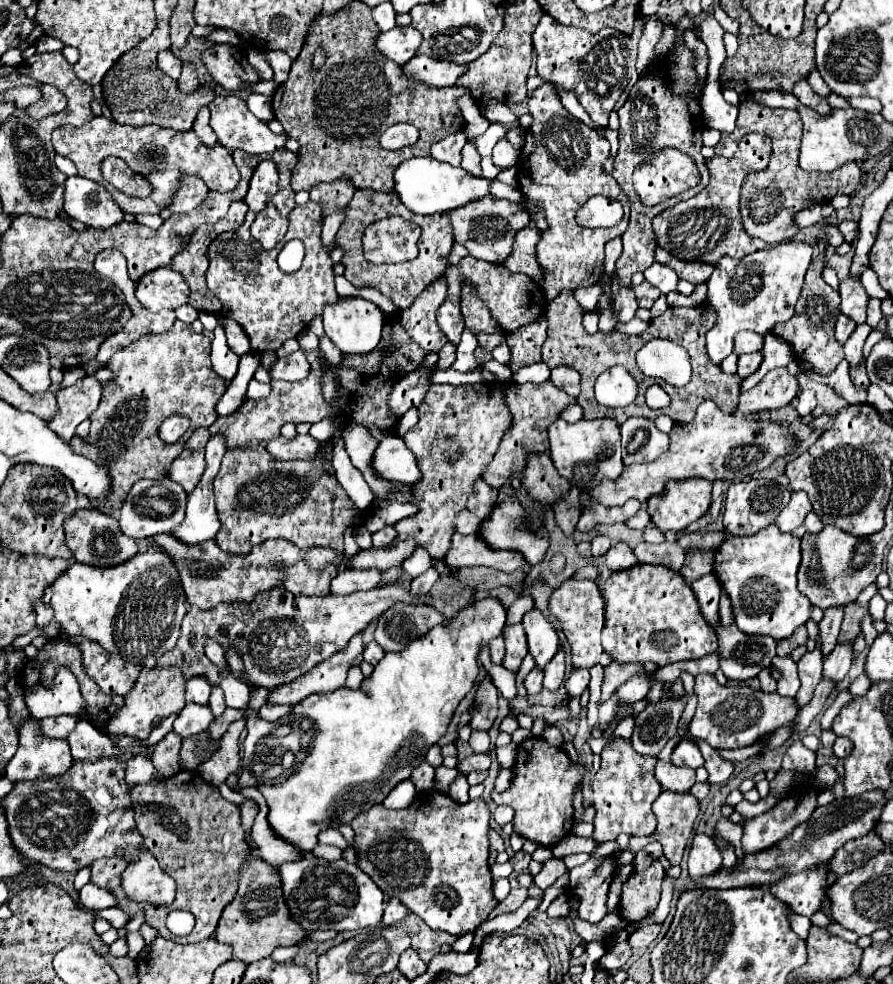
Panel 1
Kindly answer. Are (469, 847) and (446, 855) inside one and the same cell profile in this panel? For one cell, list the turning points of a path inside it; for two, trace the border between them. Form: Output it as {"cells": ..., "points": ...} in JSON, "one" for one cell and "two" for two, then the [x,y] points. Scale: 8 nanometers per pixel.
{"cells":"one","points":[[459,851]]}

